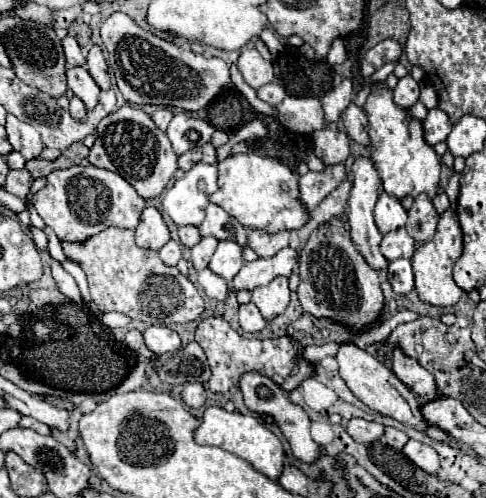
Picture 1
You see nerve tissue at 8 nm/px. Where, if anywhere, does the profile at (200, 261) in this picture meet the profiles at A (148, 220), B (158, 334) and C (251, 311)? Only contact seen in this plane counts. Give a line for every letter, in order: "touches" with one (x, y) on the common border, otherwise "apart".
A: apart
B: apart
C: apart

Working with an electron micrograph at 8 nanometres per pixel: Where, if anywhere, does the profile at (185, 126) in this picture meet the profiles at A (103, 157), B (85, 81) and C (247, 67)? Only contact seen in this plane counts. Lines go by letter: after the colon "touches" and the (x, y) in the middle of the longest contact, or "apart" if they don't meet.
A: touches (170, 143)
B: apart
C: apart

